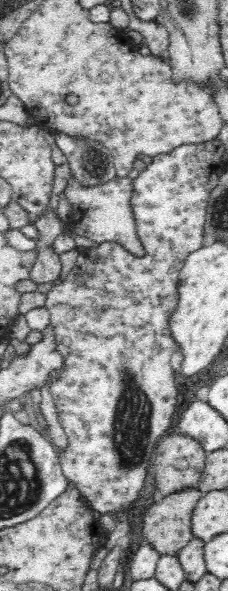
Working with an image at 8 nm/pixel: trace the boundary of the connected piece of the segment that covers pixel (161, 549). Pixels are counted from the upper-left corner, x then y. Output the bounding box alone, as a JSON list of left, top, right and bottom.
[142,488,203,557]

